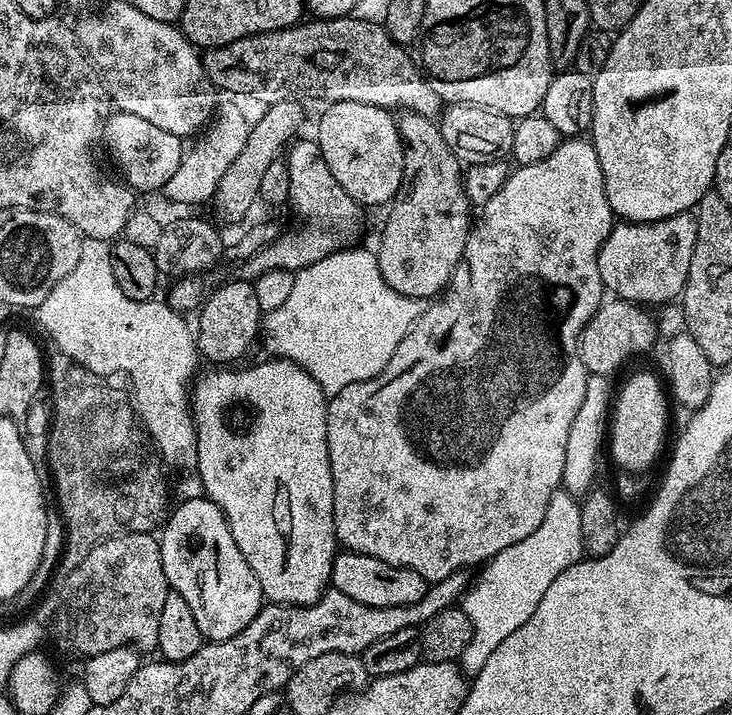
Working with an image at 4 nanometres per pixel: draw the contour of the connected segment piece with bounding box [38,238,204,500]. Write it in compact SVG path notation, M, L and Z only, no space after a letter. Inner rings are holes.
M81 239L80 242L80 261L78 266L74 266L74 270L70 270L70 274L66 274L66 278L62 278L62 282L58 282L58 286L54 286L54 290L50 290L50 294L46 294L46 298L40 303L38 309L40 315L40 324L48 331L50 339L56 343L55 347L59 351L64 352L76 364L80 364L86 370L90 370L94 374L108 378L111 372L125 372L132 379L132 388L130 387L130 399L136 409L137 417L144 426L144 431L148 433L149 440L152 441L161 461L176 475L176 488L180 491L178 494L180 500L193 500L199 496L204 496L204 487L202 486L202 478L200 473L196 471L198 466L198 454L196 453L196 425L192 422L192 414L190 411L190 385L193 383L194 377L197 375L196 363L201 363L202 357L196 347L196 338L190 324L187 324L185 317L181 313L175 312L163 299L153 298L151 300L135 300L134 298L126 298L126 294L122 294L122 290L118 290L118 282L114 282L114 269L110 267L110 244L107 240L89 240Z

